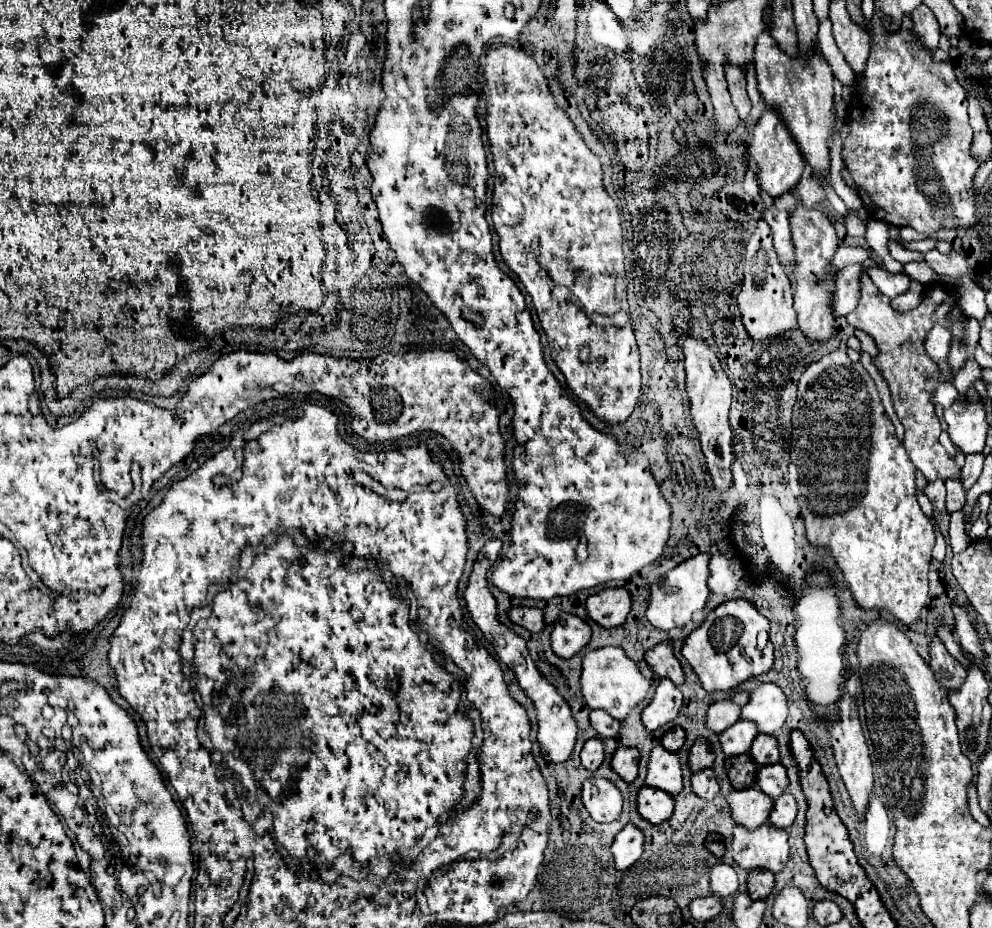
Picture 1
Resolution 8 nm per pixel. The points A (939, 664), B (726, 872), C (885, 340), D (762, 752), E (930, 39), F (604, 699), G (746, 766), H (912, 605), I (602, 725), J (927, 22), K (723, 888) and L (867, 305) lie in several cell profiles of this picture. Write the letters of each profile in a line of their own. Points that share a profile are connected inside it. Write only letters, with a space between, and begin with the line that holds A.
A
B K
C L
D
E J
F
G
H
I

